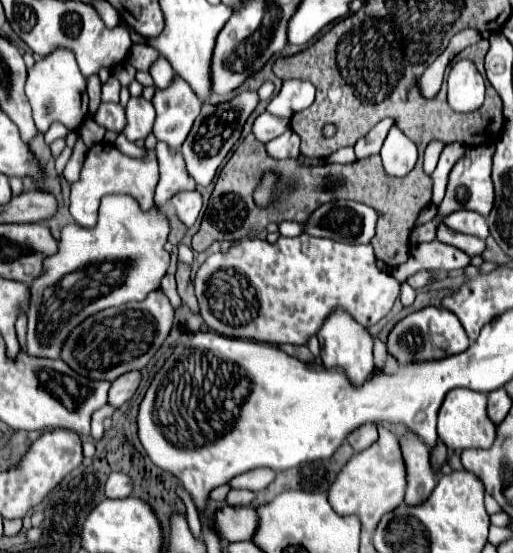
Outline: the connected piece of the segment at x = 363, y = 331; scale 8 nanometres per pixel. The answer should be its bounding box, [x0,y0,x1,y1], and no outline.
[318,309,374,385]

